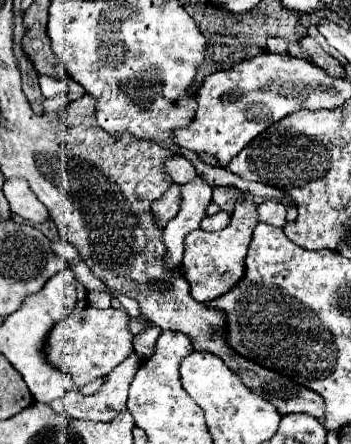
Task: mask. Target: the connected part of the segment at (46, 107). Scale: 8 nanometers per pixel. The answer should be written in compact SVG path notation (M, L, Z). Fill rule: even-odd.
M61 93L59 97L53 97L53 99L45 99L45 101L43 101L43 113L45 113L45 115L59 113L67 103L69 103L69 101L67 101L67 95L65 95L65 93Z

